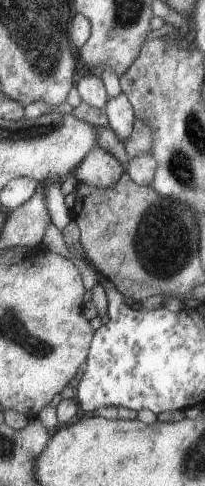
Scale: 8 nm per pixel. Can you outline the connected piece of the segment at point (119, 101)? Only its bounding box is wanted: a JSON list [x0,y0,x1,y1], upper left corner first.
[104,91,136,141]

